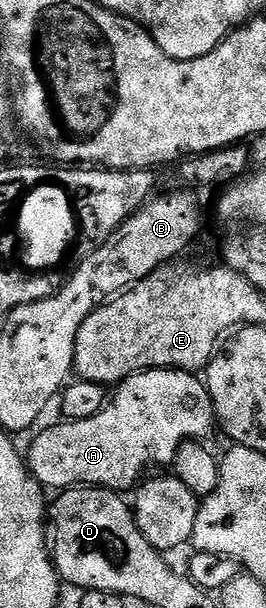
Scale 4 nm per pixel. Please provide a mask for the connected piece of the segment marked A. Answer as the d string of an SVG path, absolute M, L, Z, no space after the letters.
M147 369L121 381L113 393L116 394L105 400L102 411L90 415L90 419L61 420L60 425L42 430L33 439L28 453L26 449L26 464L41 487L52 491L73 487L131 490L151 465L171 466L182 442L204 439L214 429L208 386L196 373Z

